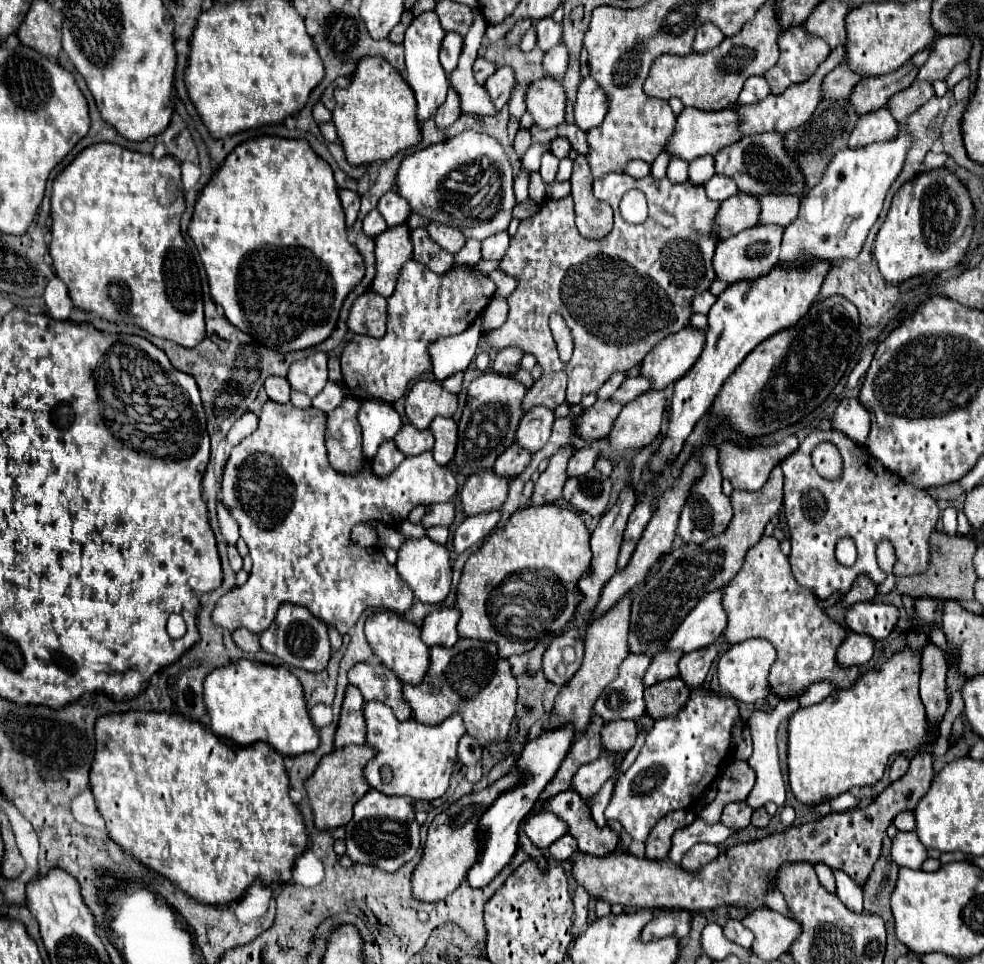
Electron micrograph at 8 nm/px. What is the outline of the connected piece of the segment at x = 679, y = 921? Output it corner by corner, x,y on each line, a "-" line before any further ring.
656,909
650,923
642,929
642,941
652,941
658,937
674,935
678,941
690,935
692,915
680,909

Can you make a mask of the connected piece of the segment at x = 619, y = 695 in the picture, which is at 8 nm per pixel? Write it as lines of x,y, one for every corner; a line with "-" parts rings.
628,655
620,667
620,675
612,681
594,703
594,715
604,723
614,719
638,719
644,713
642,677
650,667
652,657

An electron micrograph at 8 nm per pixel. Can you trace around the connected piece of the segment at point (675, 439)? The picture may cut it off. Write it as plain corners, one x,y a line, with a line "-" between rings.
802,257
796,263
776,265
770,273
758,279
742,279
724,289
724,293
716,299
714,307
708,313
708,329
704,349
694,363
694,367
674,383
672,393
672,415
666,439
662,441
658,455
650,459
650,467
654,473
662,471
664,463
674,459
684,441
690,437
694,425
702,415
712,407
720,387
724,381
736,371
736,367
746,359
746,355
760,345
764,339
774,335
776,331
788,329
802,319
816,297
820,295
826,273
834,267
830,261
814,261
812,257

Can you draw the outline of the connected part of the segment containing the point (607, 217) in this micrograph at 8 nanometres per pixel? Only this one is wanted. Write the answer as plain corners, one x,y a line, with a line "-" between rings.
576,155
572,169
572,199
574,199
575,224
578,231
588,237
604,237
613,227
613,209
600,203
592,195
592,175
584,155

